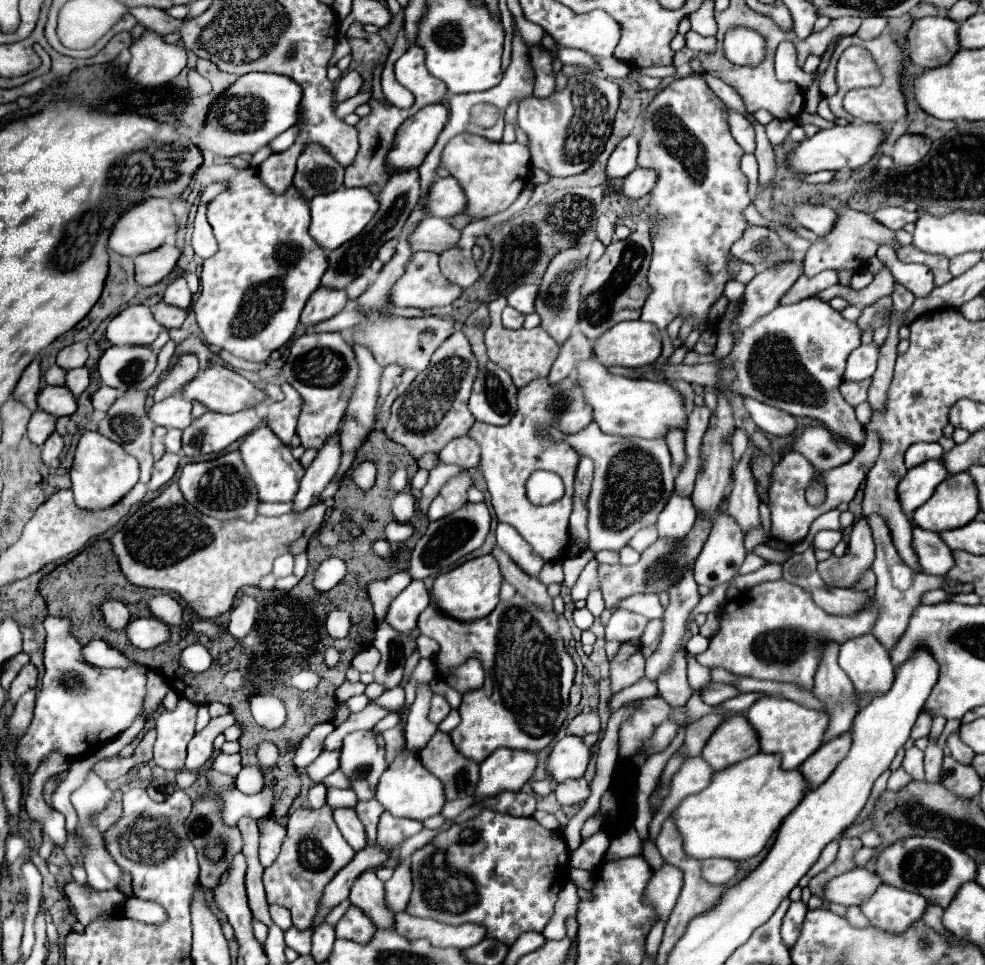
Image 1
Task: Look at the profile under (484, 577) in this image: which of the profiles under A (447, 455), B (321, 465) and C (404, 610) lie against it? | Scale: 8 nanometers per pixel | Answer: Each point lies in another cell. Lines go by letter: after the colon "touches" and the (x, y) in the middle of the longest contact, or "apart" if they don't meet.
A: apart
B: apart
C: touches (429, 593)

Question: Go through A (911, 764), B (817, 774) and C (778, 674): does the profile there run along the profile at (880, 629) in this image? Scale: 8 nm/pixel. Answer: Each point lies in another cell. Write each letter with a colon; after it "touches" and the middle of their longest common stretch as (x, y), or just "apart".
A: apart
B: apart
C: touches (877, 613)

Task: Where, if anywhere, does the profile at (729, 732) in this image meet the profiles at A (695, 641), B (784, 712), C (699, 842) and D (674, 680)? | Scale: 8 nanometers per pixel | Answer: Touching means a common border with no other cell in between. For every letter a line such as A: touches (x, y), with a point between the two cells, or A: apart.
A: apart
B: touches (755, 730)
C: touches (738, 762)
D: apart

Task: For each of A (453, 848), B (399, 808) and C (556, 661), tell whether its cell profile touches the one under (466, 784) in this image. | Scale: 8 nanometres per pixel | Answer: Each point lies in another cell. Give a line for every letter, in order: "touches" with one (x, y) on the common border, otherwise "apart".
A: apart
B: touches (434, 775)
C: touches (460, 752)

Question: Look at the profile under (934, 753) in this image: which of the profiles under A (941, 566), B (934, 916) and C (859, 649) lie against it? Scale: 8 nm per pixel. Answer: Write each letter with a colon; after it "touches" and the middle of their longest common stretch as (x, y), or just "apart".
A: apart
B: apart
C: apart

